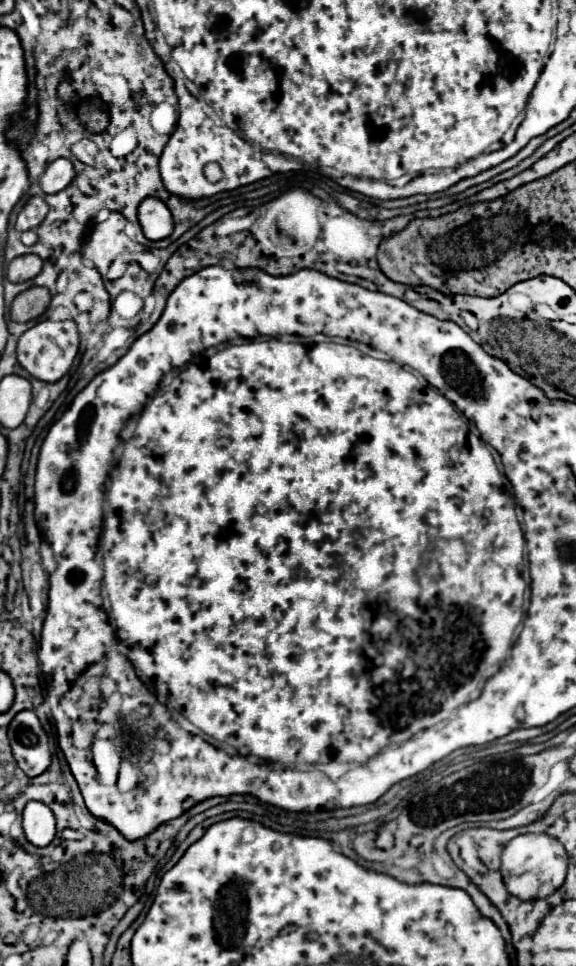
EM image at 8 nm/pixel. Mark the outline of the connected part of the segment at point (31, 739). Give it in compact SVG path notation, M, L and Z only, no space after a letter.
M18 712L8 726L8 738L14 758L26 776L40 776L50 766L49 739L34 712Z

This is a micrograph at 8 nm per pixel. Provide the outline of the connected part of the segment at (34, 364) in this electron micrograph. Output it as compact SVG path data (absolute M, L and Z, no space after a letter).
M42 320L30 330L26 330L18 340L18 362L22 368L30 372L30 376L42 380L42 382L58 382L72 366L76 354L78 354L78 330L74 320L66 322L54 322L54 320Z

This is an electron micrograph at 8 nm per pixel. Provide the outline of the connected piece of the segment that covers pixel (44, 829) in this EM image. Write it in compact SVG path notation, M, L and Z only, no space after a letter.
M28 802L24 808L24 832L34 846L48 846L56 836L56 818L42 802Z

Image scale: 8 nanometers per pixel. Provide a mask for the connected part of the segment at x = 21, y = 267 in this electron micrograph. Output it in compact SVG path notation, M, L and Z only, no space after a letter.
M26 254L26 256L18 256L8 264L6 270L6 278L10 282L26 282L32 280L34 276L40 274L42 270L42 258L36 254Z

